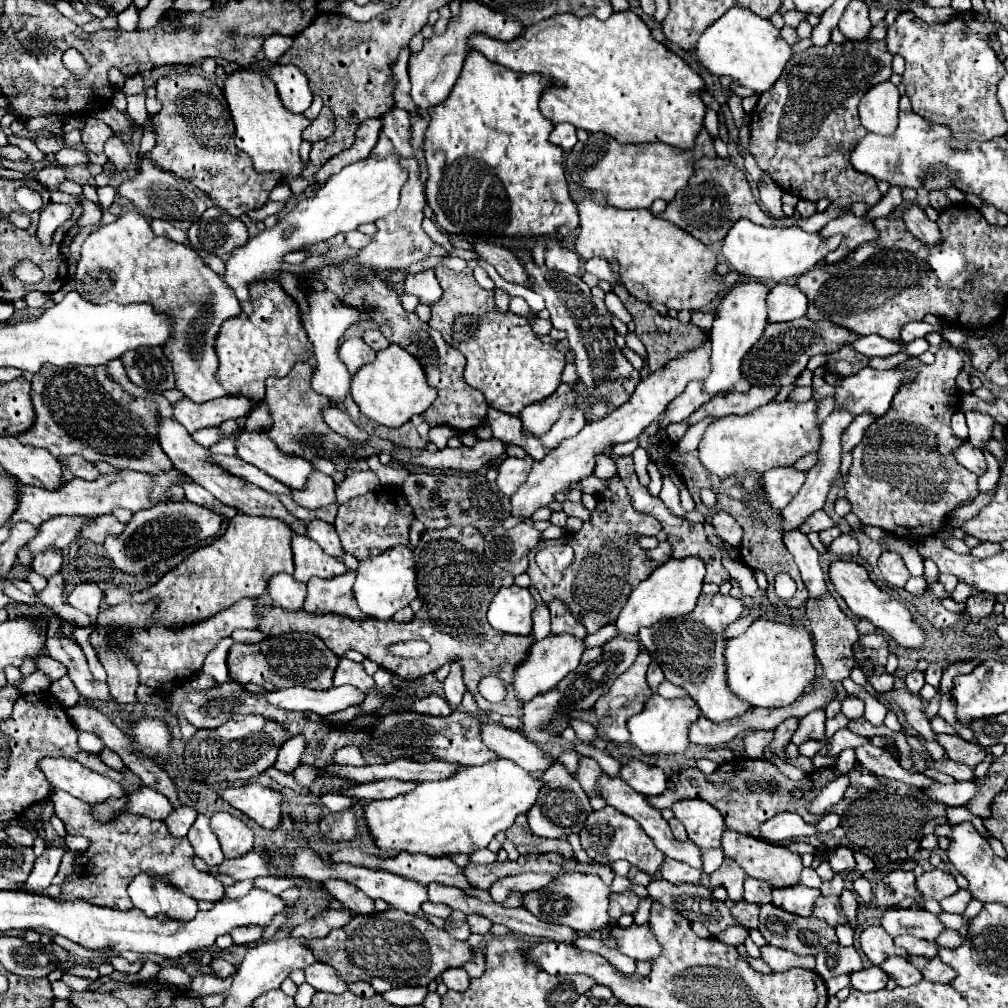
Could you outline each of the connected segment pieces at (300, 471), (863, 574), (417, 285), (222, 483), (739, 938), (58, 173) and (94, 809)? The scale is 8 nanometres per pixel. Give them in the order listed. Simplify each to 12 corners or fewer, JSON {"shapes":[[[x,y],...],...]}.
{"shapes":[[[243,431],[237,456],[293,490],[311,464],[285,456],[265,432]],[[837,560],[829,578],[849,610],[919,648],[923,630],[903,602],[879,590],[857,562]],[[435,268],[409,274],[405,292],[423,302],[437,302],[441,286]],[[161,420],[159,442],[177,470],[249,516],[307,524],[277,496],[221,472],[177,424]],[[727,928],[717,936],[731,946],[743,944],[743,928]],[[57,166],[39,170],[37,180],[45,188],[57,188],[65,170]],[[107,800],[93,804],[91,814],[97,822],[111,822],[115,812],[127,804],[123,800]]]}

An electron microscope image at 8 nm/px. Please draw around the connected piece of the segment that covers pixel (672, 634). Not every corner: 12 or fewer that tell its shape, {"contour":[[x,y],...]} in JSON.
{"contour":[[701,594],[695,610],[641,628],[665,678],[713,722],[751,706],[725,684],[725,628],[741,600]]}

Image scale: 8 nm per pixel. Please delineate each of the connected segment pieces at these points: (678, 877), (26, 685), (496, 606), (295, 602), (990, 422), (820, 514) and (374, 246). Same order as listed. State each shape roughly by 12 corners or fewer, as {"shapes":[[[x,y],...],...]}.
{"shapes":[[[665,858],[661,878],[671,884],[699,884],[701,870]],[[43,672],[23,676],[19,692],[45,692],[51,680]],[[513,584],[495,594],[487,620],[499,632],[531,634],[531,592]],[[289,574],[269,580],[267,594],[287,610],[301,610],[307,586]],[[968,411],[967,440],[989,454],[985,444],[993,440],[996,424],[990,415]],[[817,510],[801,526],[803,534],[821,532],[835,526],[835,522]],[[415,158],[395,212],[351,258],[375,270],[447,256],[421,228],[425,188]]]}

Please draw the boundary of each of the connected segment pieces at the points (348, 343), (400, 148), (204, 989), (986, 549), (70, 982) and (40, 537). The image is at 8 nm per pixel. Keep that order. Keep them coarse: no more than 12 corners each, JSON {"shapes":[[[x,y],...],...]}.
{"shapes":[[[357,336],[347,338],[339,356],[353,376],[375,360],[375,352]],[[393,108],[383,116],[383,132],[395,152],[417,156],[421,182],[427,182],[427,164],[421,150],[409,144],[411,118]],[[213,974],[192,978],[190,989],[199,997],[224,992],[234,974],[224,980]],[[985,542],[971,548],[975,558],[989,558],[1003,552],[1001,544]],[[65,974],[61,978],[73,992],[89,990],[89,978]],[[55,516],[27,544],[33,554],[63,550],[95,518]]]}

